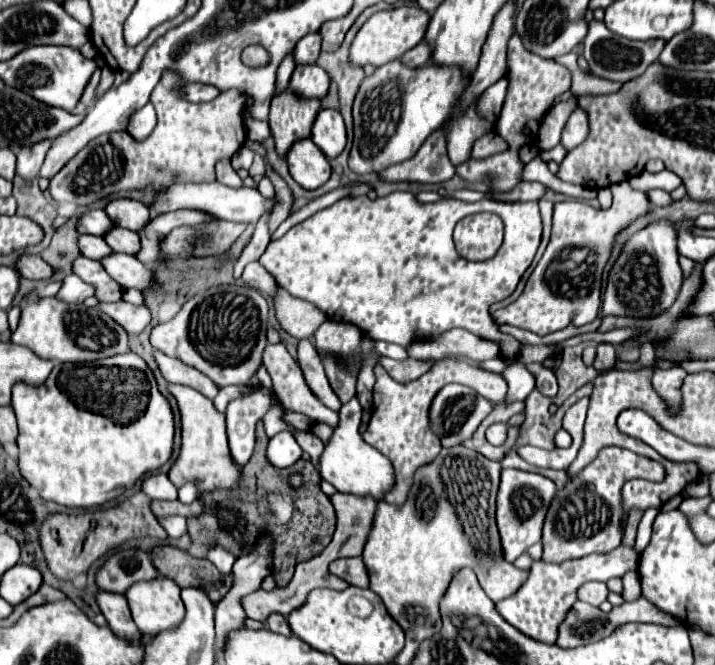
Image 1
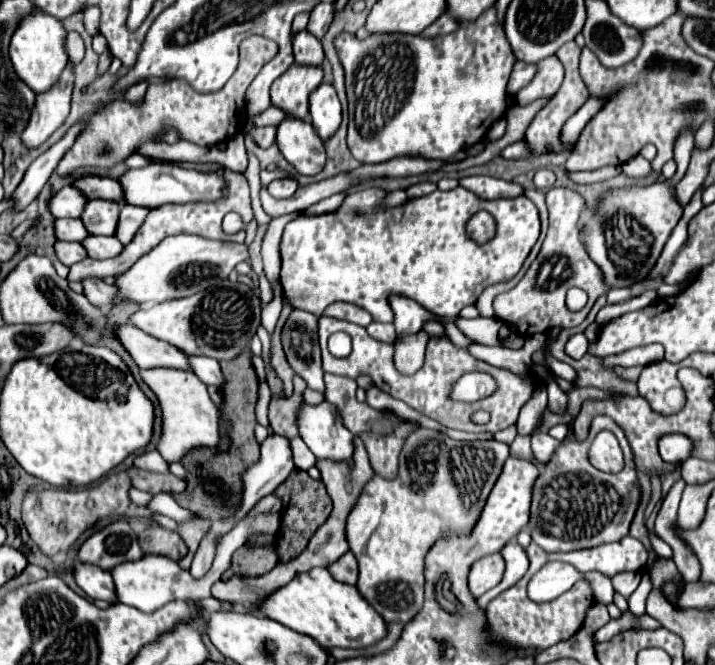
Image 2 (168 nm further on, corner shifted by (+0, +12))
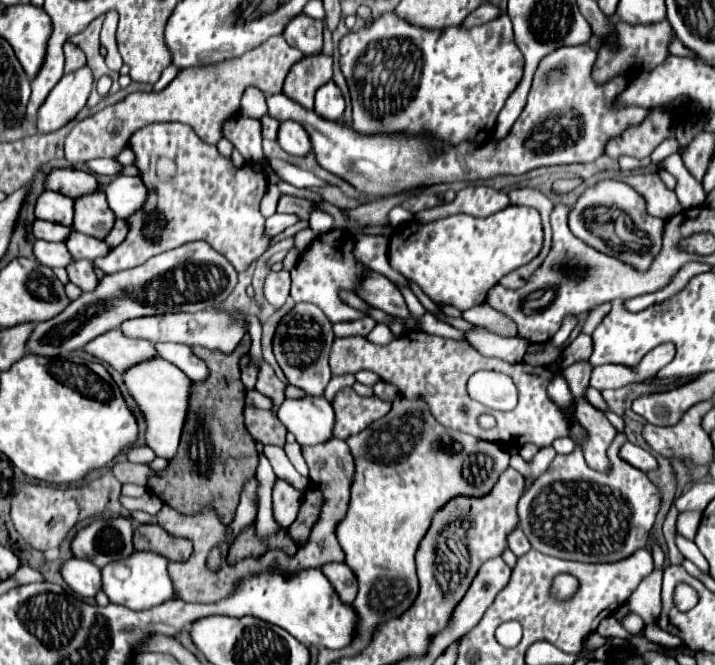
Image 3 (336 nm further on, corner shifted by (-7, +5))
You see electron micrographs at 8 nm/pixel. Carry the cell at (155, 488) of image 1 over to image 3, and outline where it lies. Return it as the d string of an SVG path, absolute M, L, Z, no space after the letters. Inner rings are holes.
M131 447L127 451L127 457L131 463L141 463L141 465L149 465L155 459L155 453L149 447Z

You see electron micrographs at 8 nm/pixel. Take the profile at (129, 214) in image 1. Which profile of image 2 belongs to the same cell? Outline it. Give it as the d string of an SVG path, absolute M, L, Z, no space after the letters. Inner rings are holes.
M82 176L74 182L74 188L84 192L88 198L102 198L102 200L114 200L122 202L122 188L112 178L102 176Z

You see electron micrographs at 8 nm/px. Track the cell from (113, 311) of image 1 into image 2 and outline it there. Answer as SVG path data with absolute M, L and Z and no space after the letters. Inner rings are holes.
M90 278L90 280L82 280L82 286L84 286L84 296L100 306L100 308L108 308L108 304L112 304L112 296L116 294L116 288L102 282L102 280L96 280L96 278Z

